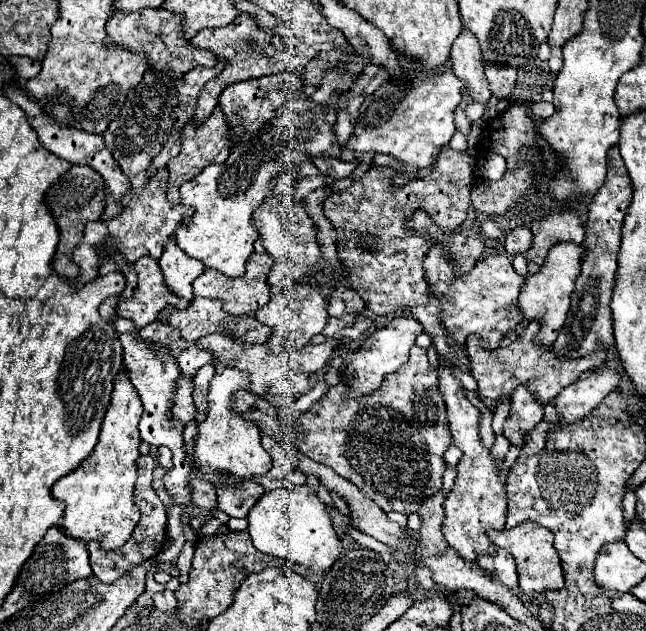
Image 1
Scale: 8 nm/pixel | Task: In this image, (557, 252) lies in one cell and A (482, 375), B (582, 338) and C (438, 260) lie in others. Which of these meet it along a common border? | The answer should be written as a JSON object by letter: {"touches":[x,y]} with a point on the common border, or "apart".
{"A":{"touches":[538,332]},"B":{"touches":[572,293]},"C":{"touches":[518,302]}}

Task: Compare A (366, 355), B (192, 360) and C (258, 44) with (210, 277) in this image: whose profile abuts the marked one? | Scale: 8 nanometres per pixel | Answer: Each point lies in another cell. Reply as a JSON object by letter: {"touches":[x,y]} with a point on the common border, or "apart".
{"A":"apart","B":"apart","C":"apart"}

